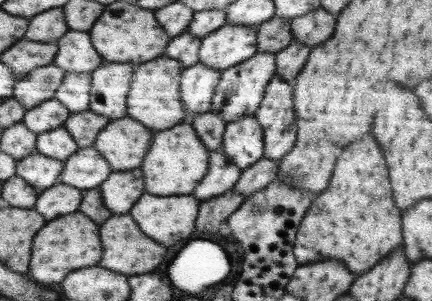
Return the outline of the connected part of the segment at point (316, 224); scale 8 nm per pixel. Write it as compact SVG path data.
M360 137L360 141L356 141L356 145L352 145L352 149L344 153L344 157L340 157L340 169L336 169L336 177L332 177L332 189L313 198L296 233L293 243L294 255L299 265L318 263L329 258L342 259L344 265L348 265L348 269L352 269L352 273L356 273L358 277L360 273L366 273L382 259L386 259L398 247L404 247L402 223L400 223L400 211L396 209L392 199L388 169L382 151L372 137Z

